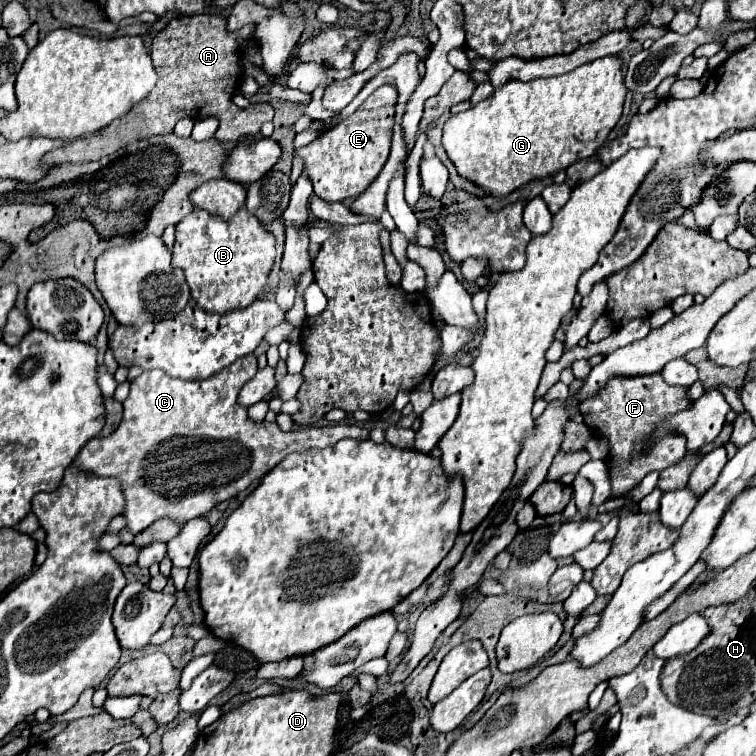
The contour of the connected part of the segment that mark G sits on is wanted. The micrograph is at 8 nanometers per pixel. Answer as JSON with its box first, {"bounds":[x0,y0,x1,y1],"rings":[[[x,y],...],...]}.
{"bounds":[443,55,625,197],"rings":[[[619,55],[595,59],[559,77],[533,79],[527,83],[509,81],[501,89],[495,89],[489,99],[451,117],[443,127],[443,147],[463,179],[475,183],[493,197],[507,197],[533,179],[555,175],[577,161],[591,159],[617,125],[625,93]]]}

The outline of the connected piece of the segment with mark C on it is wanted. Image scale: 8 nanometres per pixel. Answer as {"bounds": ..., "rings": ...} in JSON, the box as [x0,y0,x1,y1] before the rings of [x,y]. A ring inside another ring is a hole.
{"bounds":[73,355,369,535],"rings":[[[245,355],[245,357],[237,359],[231,367],[221,369],[221,373],[215,373],[215,375],[209,377],[209,379],[197,379],[197,381],[175,379],[175,377],[169,377],[167,373],[159,373],[159,369],[143,371],[141,377],[137,377],[137,379],[131,383],[131,393],[129,393],[129,397],[123,401],[125,411],[123,411],[123,421],[121,421],[121,425],[119,425],[109,437],[93,437],[93,439],[81,449],[81,453],[79,453],[79,457],[75,459],[73,465],[81,465],[83,469],[87,469],[89,473],[99,475],[99,477],[117,477],[117,479],[121,479],[121,483],[123,483],[123,493],[125,493],[125,501],[127,501],[125,511],[123,511],[123,517],[127,519],[127,527],[131,529],[131,533],[137,535],[137,533],[145,531],[153,521],[157,521],[157,519],[161,519],[161,517],[173,517],[173,519],[177,519],[177,521],[189,521],[189,519],[195,519],[195,517],[205,515],[205,513],[211,511],[217,503],[233,499],[239,491],[245,491],[253,481],[259,481],[259,479],[261,479],[263,475],[267,475],[275,465],[279,465],[279,461],[285,459],[289,453],[305,453],[305,451],[309,451],[309,449],[325,449],[325,447],[331,447],[331,445],[335,445],[337,441],[341,441],[341,439],[345,439],[345,437],[353,437],[353,439],[367,439],[367,437],[369,437],[369,431],[367,431],[367,429],[363,429],[363,427],[359,427],[359,425],[347,425],[347,423],[343,423],[343,425],[331,425],[331,427],[307,427],[307,429],[289,431],[289,433],[283,433],[277,423],[267,423],[267,421],[263,421],[263,423],[253,423],[253,421],[247,417],[247,409],[237,403],[237,395],[239,395],[241,387],[245,385],[245,381],[249,381],[255,373],[257,373],[257,357],[255,357],[255,355]],[[153,461],[155,461],[155,465],[159,467],[159,469],[157,469],[159,475],[155,475],[155,473],[149,471],[149,467],[153,465]]]}

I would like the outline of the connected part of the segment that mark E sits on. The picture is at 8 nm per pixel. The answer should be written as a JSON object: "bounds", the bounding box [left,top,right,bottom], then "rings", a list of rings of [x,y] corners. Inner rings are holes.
{"bounds":[295,87,397,203],"rings":[[[379,87],[351,117],[327,129],[311,145],[295,151],[295,155],[301,155],[305,159],[303,173],[307,173],[309,179],[313,181],[313,189],[319,199],[339,203],[365,193],[365,189],[373,183],[377,173],[381,173],[389,157],[395,105],[397,105],[397,89]]]}

